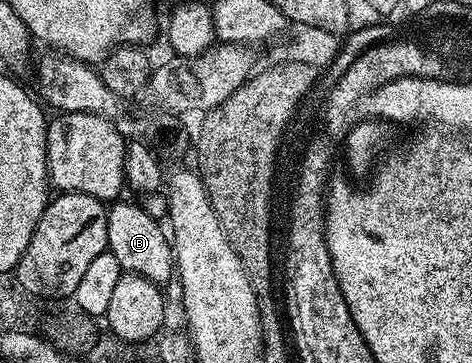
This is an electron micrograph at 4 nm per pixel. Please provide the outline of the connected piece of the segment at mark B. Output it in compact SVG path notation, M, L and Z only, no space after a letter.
M114 202L109 205L107 249L120 262L123 273L135 272L137 276L148 278L153 284L166 286L171 283L176 272L174 263L174 245L167 229L143 210L141 203L122 204Z

